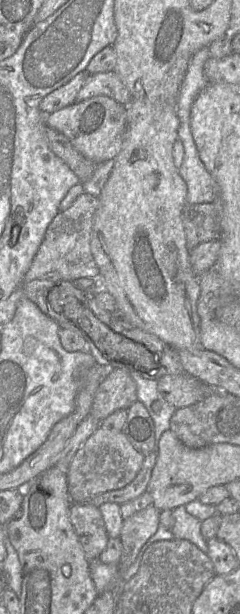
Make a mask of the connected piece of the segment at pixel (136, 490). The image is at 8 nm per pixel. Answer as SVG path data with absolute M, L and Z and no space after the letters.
M153 451L144 457L144 461L136 477L125 487L104 492L89 498L84 503L92 504L96 507L104 503L123 504L137 498L147 491L152 470L157 460L157 452Z

